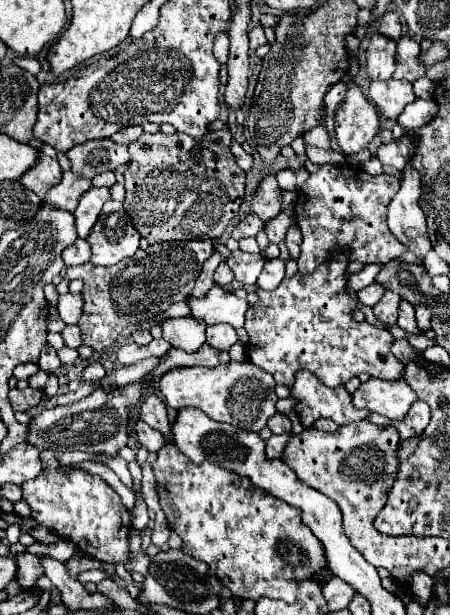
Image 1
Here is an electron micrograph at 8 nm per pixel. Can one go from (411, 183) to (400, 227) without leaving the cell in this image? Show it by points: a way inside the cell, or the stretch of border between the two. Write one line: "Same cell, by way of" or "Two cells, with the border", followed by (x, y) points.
Same cell, by way of (396, 204)

